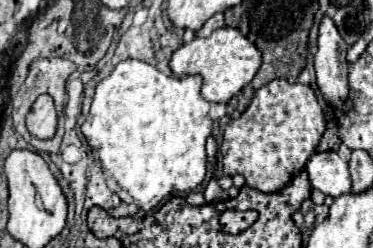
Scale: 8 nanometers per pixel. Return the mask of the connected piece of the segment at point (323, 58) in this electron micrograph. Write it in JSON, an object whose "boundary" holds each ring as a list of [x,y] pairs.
{"boundary":[[[324,16],[320,22],[314,66],[318,88],[322,90],[326,102],[330,102],[334,108],[340,108],[348,96],[346,42],[338,34],[330,16]]]}

